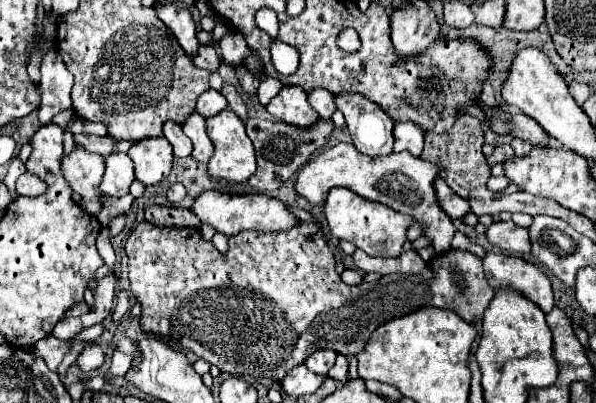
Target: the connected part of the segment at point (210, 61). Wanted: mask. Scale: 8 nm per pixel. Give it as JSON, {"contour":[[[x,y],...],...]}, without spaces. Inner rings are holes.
{"contour":[[[201,45],[199,53],[193,59],[193,65],[199,67],[199,69],[215,73],[219,69],[219,57],[217,57],[217,53],[215,53],[215,49],[211,45]]]}

